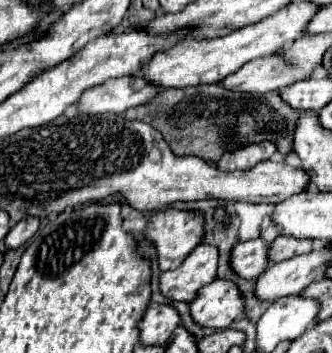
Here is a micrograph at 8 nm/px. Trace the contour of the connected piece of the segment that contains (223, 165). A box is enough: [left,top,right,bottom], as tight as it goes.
[218,142,276,172]

